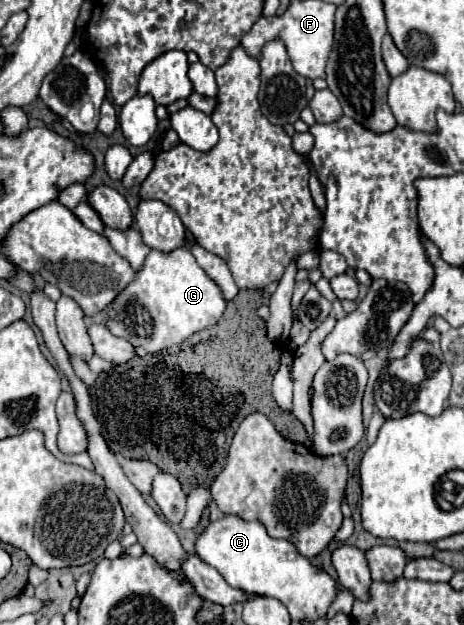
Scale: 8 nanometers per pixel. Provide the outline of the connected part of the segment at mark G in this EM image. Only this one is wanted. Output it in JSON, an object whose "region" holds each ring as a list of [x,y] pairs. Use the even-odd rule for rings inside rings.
{"region":[[[175,249],[171,253],[161,253],[161,251],[151,251],[141,267],[141,271],[135,275],[135,279],[115,297],[107,311],[107,323],[105,327],[123,339],[129,339],[133,347],[143,347],[147,353],[159,353],[171,345],[181,345],[185,339],[191,335],[211,329],[223,315],[225,311],[225,299],[221,295],[221,289],[205,275],[205,271],[197,265],[189,249]],[[143,311],[151,315],[147,323],[143,323]]]}

